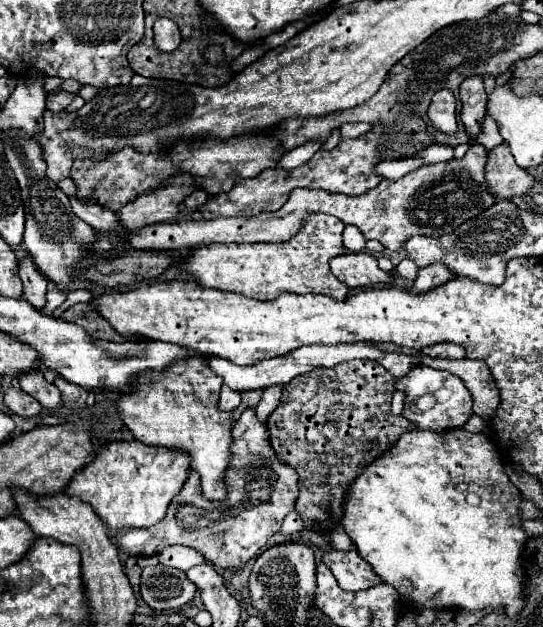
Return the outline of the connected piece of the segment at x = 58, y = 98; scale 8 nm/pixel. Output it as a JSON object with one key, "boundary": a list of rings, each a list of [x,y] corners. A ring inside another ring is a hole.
{"boundary":[[[59,91],[59,93],[47,93],[47,109],[51,111],[63,111],[67,109],[67,105],[71,103],[75,95],[67,93],[67,91]]]}

